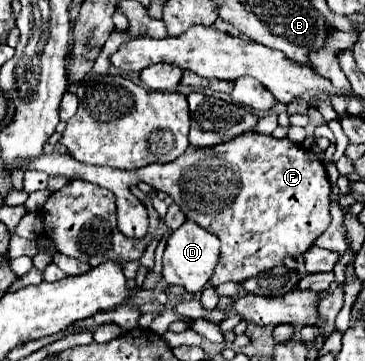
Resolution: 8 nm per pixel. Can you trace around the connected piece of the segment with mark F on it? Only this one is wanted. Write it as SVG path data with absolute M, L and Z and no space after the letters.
M244 133L234 137L232 141L226 141L222 145L214 145L210 149L198 149L188 147L178 161L172 163L158 163L158 165L146 165L142 169L114 169L114 167L100 167L100 165L84 165L70 155L58 155L58 153L42 153L38 157L32 157L28 163L24 163L30 171L42 171L48 175L60 175L68 181L80 179L80 181L92 181L100 187L106 187L114 191L116 197L122 197L126 189L138 183L148 183L156 191L168 193L174 203L180 207L180 211L186 215L186 219L194 221L196 225L208 229L220 239L220 259L212 273L210 285L218 287L222 283L234 281L242 283L248 277L254 277L266 269L272 269L274 265L282 265L286 257L296 257L306 253L306 249L312 247L314 239L326 231L330 225L330 181L326 175L324 163L318 159L316 153L302 149L300 145L294 145L290 139L274 139L270 135L258 135L258 133Z

